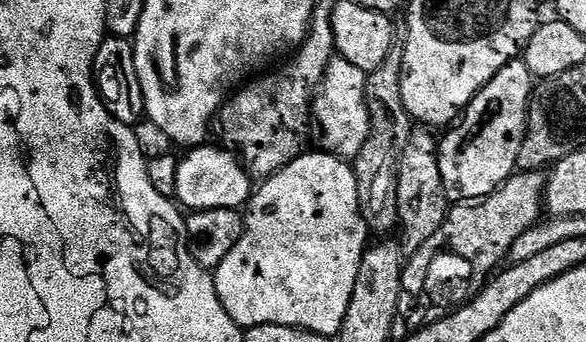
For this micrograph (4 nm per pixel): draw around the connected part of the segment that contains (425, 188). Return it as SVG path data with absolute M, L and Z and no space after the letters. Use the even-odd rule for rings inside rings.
M429 129L414 130L413 136L407 141L407 149L403 149L401 163L397 167L397 218L399 220L399 242L406 256L416 251L427 242L443 225L451 206L449 198L445 195L445 186L439 173L439 161L437 160L438 140L433 140L434 132Z

